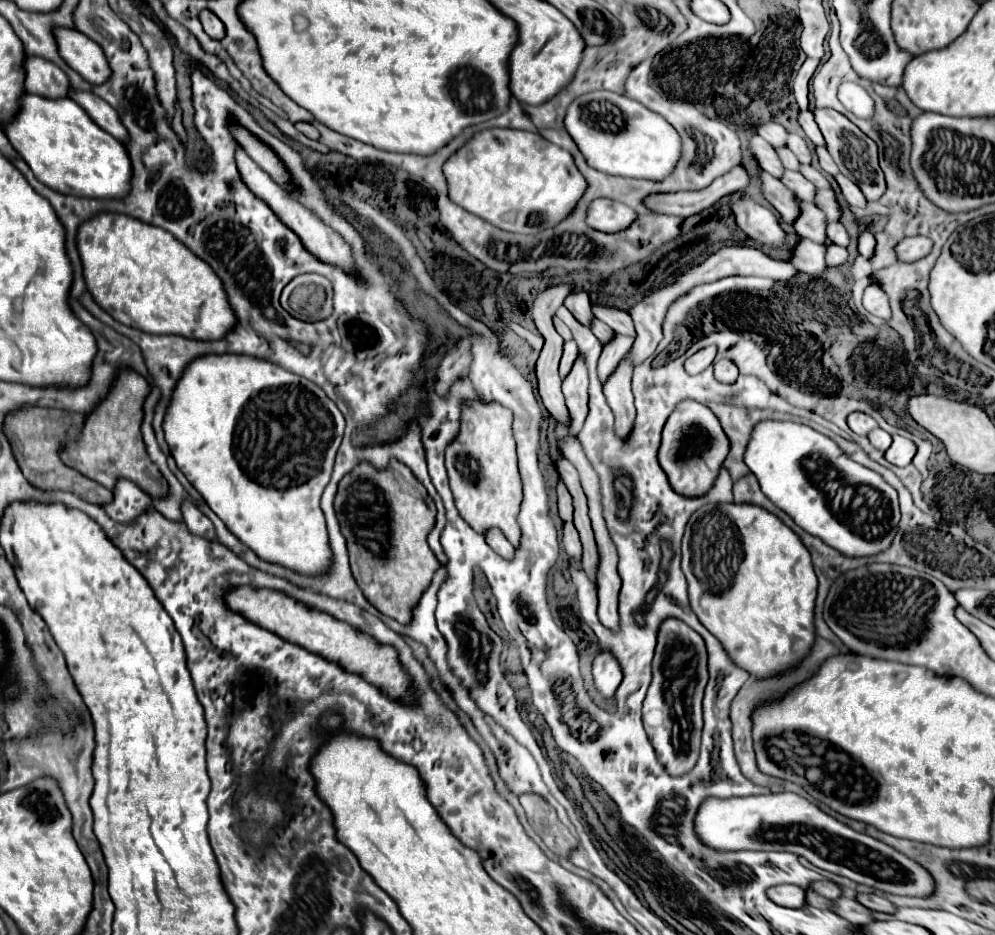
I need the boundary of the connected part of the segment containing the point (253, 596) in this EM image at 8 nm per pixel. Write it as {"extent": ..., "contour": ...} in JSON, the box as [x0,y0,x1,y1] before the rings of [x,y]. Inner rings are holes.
{"extent":[228,586,414,702],"contour":[[[246,586],[240,590],[232,590],[232,594],[228,594],[228,606],[232,606],[232,610],[240,610],[240,614],[244,614],[248,620],[268,628],[270,632],[276,632],[280,638],[294,642],[332,662],[338,662],[348,672],[360,672],[360,676],[364,676],[374,686],[382,688],[388,696],[400,698],[404,702],[414,700],[410,680],[404,674],[396,658],[396,650],[392,646],[380,646],[376,640],[368,638],[366,634],[360,634],[352,626],[334,620],[324,612],[310,610],[304,604],[276,590],[252,590]]]}

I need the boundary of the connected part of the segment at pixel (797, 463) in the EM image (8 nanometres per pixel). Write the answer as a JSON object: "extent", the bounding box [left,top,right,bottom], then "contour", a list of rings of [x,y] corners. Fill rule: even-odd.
{"extent":[744,422,900,558],"contour":[[[760,422],[760,426],[756,426],[756,430],[752,432],[744,462],[748,464],[752,474],[756,474],[762,492],[770,498],[772,504],[784,510],[802,530],[816,538],[822,538],[824,544],[840,550],[846,558],[876,556],[892,546],[900,522],[896,490],[886,484],[880,474],[850,460],[824,434],[796,422]]]}

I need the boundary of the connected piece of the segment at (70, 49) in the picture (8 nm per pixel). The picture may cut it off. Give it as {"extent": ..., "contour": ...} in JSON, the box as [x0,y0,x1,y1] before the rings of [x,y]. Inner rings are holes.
{"extent":[56,30,112,86],"contour":[[[56,30],[60,56],[92,86],[102,86],[112,78],[112,68],[104,50],[78,30]]]}

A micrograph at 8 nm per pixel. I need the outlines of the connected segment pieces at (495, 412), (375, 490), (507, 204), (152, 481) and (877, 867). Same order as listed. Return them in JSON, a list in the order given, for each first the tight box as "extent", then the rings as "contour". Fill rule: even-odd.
[{"extent":[446,402,522,548],"contour":[[[474,402],[462,410],[462,428],[446,450],[446,470],[450,488],[456,500],[460,516],[484,536],[490,528],[502,530],[506,540],[518,548],[522,530],[518,524],[518,512],[522,504],[522,480],[518,472],[516,442],[512,434],[512,412],[500,404]]]},{"extent":[334,462,440,624],"contour":[[[362,462],[340,482],[334,506],[348,542],[354,578],[366,600],[384,616],[410,624],[416,604],[440,568],[428,546],[428,534],[436,524],[432,498],[404,464],[390,462],[388,470],[378,472]]]},{"extent":[444,128,588,234],"contour":[[[492,128],[478,132],[444,164],[450,198],[464,210],[484,218],[492,226],[538,234],[564,222],[588,188],[588,180],[576,168],[572,154],[548,142],[540,134]],[[536,144],[546,144],[538,148]]]},{"extent":[62,370,168,498],"contour":[[[124,370],[114,382],[114,390],[110,396],[94,410],[92,416],[86,418],[84,430],[78,442],[66,444],[62,450],[62,462],[80,474],[92,478],[94,482],[106,486],[114,492],[118,480],[126,478],[140,486],[150,498],[166,498],[168,482],[160,474],[158,466],[148,460],[146,444],[142,440],[142,420],[144,420],[144,400],[150,394],[150,384],[136,372]]]},{"extent":[696,792,936,898],"contour":[[[792,792],[728,800],[706,798],[696,814],[696,834],[716,850],[786,850],[804,856],[822,870],[846,876],[886,894],[930,898],[936,892],[936,880],[922,864],[916,864],[906,854],[896,852],[892,846],[868,834],[852,830]]]}]

